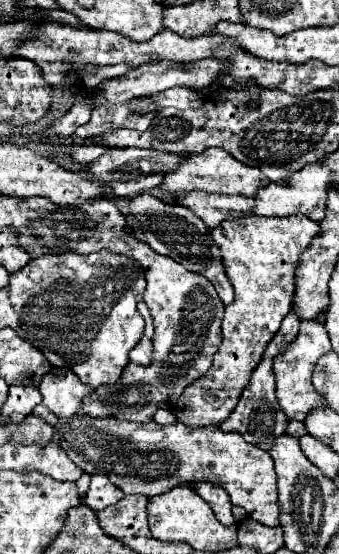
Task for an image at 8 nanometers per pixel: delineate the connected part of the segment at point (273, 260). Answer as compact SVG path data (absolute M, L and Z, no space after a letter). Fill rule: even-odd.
M292 214L292 216L244 216L244 218L230 218L224 220L220 226L212 228L212 240L218 244L222 252L222 264L224 270L234 286L234 302L226 306L226 314L222 320L222 344L218 348L218 354L214 356L212 368L200 376L200 380L194 380L192 386L188 386L180 400L174 404L172 412L178 416L180 422L188 424L190 428L196 426L218 426L228 414L234 410L242 388L250 380L252 370L260 362L266 344L272 340L272 336L280 330L280 324L288 310L292 308L294 300L294 270L300 262L300 254L306 250L310 240L320 232L318 222L308 220L304 214Z

